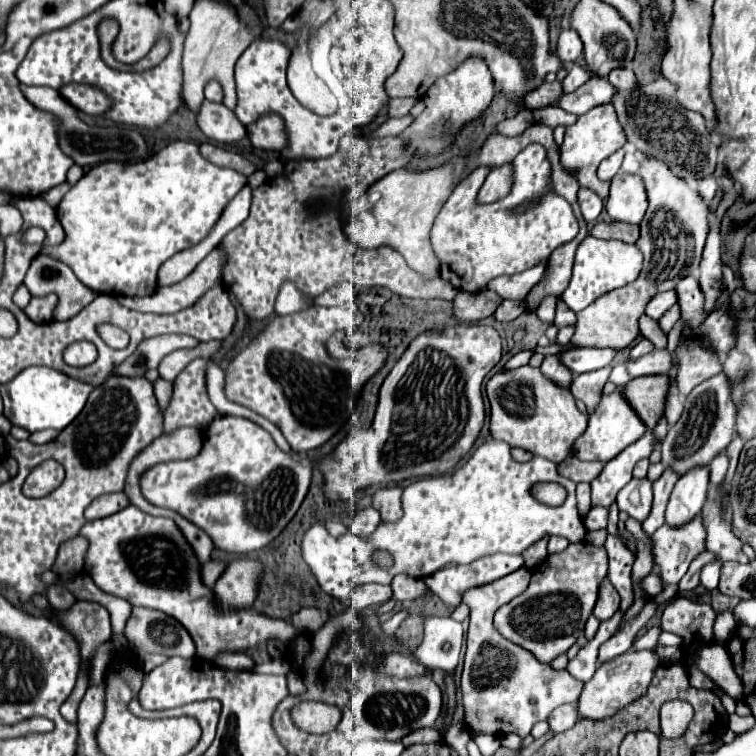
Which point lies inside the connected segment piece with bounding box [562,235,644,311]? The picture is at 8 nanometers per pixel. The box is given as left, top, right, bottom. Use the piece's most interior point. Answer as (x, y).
(601, 266)

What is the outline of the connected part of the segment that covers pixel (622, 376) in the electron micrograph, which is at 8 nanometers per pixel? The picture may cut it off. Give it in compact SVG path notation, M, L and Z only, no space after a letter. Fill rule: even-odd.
M616 365L616 367L612 369L612 373L610 373L610 381L612 381L616 387L626 385L630 379L632 379L632 377L626 373L626 367L624 367L624 365Z

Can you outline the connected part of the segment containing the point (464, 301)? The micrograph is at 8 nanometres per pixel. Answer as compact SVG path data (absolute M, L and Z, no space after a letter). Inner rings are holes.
M458 291L458 295L454 297L454 315L468 323L480 321L492 317L500 303L502 299L494 291L478 291L478 293Z

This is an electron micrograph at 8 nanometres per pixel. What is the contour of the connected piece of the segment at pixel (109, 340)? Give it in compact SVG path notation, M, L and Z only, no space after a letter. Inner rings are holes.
M104 323L98 327L98 335L102 337L102 341L106 345L110 345L112 349L124 349L128 345L128 333L116 325Z

